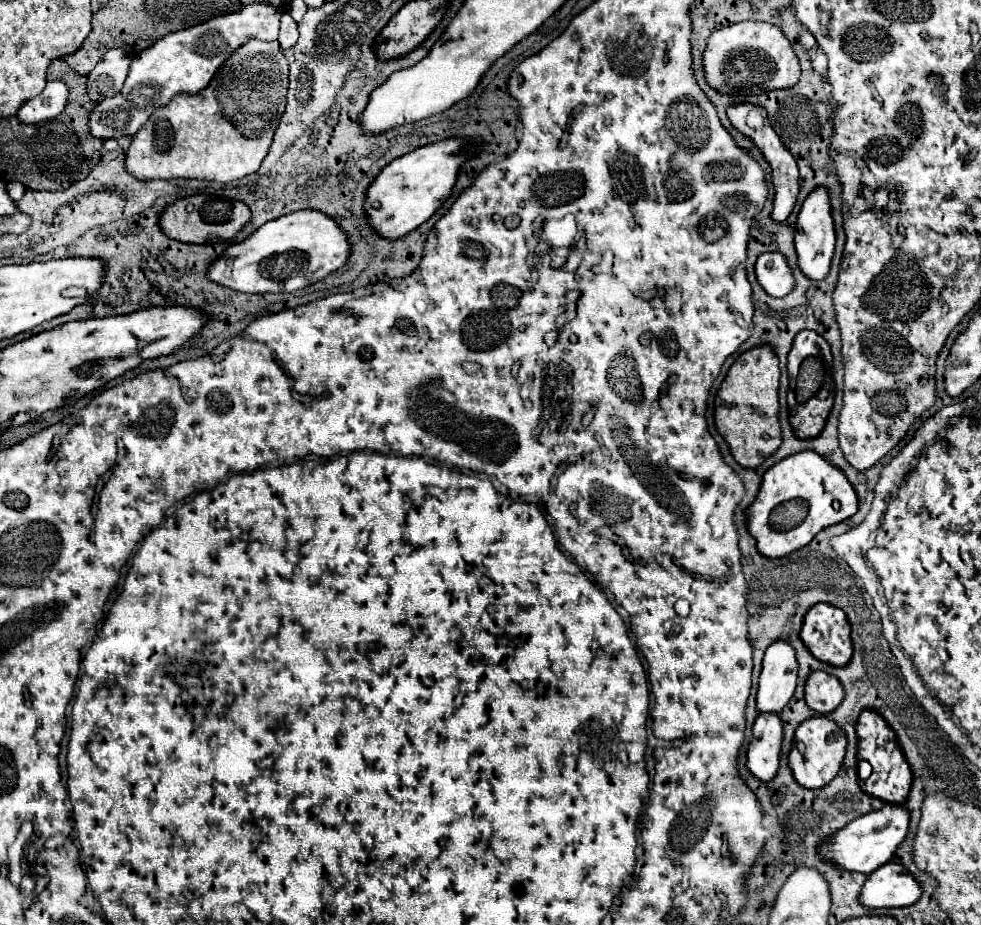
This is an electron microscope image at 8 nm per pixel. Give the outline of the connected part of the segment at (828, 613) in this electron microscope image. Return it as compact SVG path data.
M817 604L807 610L801 626L805 648L821 662L845 666L851 660L851 626L843 610L831 604Z

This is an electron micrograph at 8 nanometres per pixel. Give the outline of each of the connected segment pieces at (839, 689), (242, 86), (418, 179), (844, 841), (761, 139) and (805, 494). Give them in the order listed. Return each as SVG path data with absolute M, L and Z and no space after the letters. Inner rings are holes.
M813 672L805 682L805 702L819 714L831 714L843 702L843 686L835 676Z
M253 38L245 42L233 52L233 56L229 56L229 60L223 62L203 92L177 94L169 104L157 108L151 114L151 118L131 140L131 148L127 150L127 170L139 180L197 178L215 180L221 184L257 172L269 152L275 128L285 108L285 94L289 88L287 72L287 58L281 52L277 40L263 42Z
M443 140L421 146L401 158L387 164L379 176L365 190L365 214L369 226L383 240L399 240L421 226L433 216L433 212L449 198L455 186L459 166L469 158L467 144L463 140Z
M885 804L881 810L869 812L865 816L855 818L853 822L845 824L841 830L833 832L833 836L825 838L821 842L821 848L817 848L817 854L827 862L847 872L861 872L871 874L879 866L887 864L897 850L897 844L903 842L909 826L909 812L901 804Z
M735 104L735 106L727 108L727 118L731 120L733 128L737 128L743 136L747 136L763 152L763 158L769 162L769 166L771 166L771 184L775 186L771 220L773 222L785 222L789 218L789 214L793 212L793 206L795 206L795 200L797 200L797 192L799 192L797 162L793 160L791 152L781 144L779 136L773 134L773 128L771 128L771 124L769 124L769 120L765 116L765 110L753 108L753 104Z
M805 450L777 462L763 474L759 494L753 500L753 504L745 510L745 516L747 516L747 530L755 538L757 552L765 558L781 558L791 554L793 550L807 546L819 530L831 524L839 524L845 518L853 516L855 512L857 512L857 494L849 484L849 480L845 478L845 474L839 468L833 468L827 460L823 460L823 456ZM787 500L803 500L807 504L807 516L793 530L787 532L773 530L769 524L769 514L777 504ZM833 502L839 502L839 512L833 510Z

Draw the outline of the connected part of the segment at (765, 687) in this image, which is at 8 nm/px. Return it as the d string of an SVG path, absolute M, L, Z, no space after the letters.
M785 642L771 644L763 656L757 688L757 712L779 714L791 700L797 684L797 658Z

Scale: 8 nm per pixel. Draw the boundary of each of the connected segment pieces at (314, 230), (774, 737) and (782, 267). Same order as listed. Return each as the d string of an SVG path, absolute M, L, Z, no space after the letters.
M299 210L265 222L243 242L231 244L217 256L205 276L225 288L247 294L295 292L335 272L349 258L349 244L333 218L317 210Z
M757 716L747 748L747 770L763 784L769 784L779 770L781 740L783 728L779 716Z
M777 252L761 254L757 258L755 276L757 276L757 282L761 284L761 288L773 298L787 296L795 284L791 268L785 264L783 256Z

